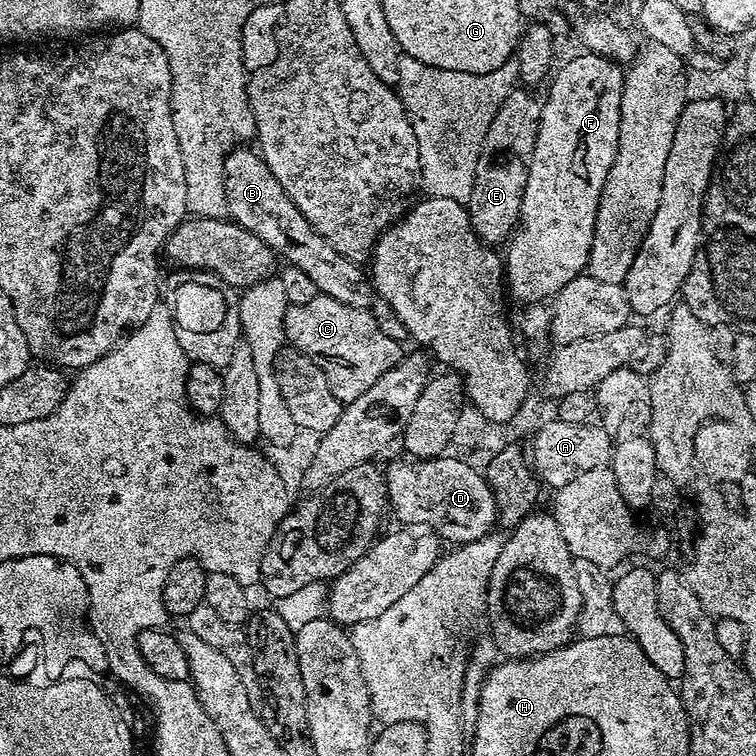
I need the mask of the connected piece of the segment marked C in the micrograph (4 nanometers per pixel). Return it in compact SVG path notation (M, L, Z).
M317 294L310 302L289 304L284 319L284 339L293 348L306 354L326 374L330 390L341 405L354 402L366 394L386 370L390 370L402 355L401 341L382 334L379 319L367 308L346 306L329 296Z

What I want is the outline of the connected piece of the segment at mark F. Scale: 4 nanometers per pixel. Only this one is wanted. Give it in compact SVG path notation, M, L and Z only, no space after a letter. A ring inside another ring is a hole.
M589 51L583 55L566 61L561 68L559 65L547 85L548 97L545 95L542 100L544 109L528 167L526 194L522 194L520 223L506 244L506 288L511 299L513 296L523 306L551 301L564 289L566 282L587 269L596 237L600 195L604 192L618 150L625 69L605 56L595 56Z

